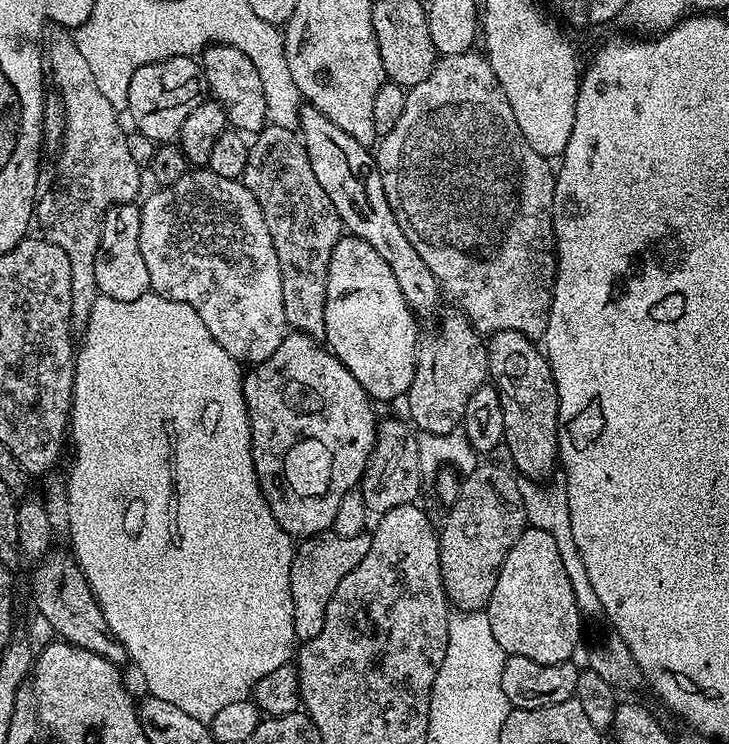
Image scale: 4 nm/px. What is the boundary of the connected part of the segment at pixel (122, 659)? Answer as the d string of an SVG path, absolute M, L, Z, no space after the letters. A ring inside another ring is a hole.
M49 551L33 567L37 567L32 572L32 600L36 603L35 611L50 622L53 633L63 643L73 644L82 650L90 650L117 666L127 665L128 651L110 630L96 595L92 592L90 582L77 564L76 557L67 551L64 551L65 553L56 551Z

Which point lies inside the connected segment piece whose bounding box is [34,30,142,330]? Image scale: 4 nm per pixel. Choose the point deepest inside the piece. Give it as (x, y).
(95, 170)

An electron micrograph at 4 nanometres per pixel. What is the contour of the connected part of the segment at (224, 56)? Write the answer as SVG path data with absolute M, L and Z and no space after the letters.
M210 44L202 53L204 76L208 80L208 91L211 99L222 106L229 125L237 132L255 134L269 123L266 93L262 90L262 78L254 70L254 62L229 44Z

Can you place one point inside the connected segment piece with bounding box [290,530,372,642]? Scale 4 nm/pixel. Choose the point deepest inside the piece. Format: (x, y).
(321, 561)

